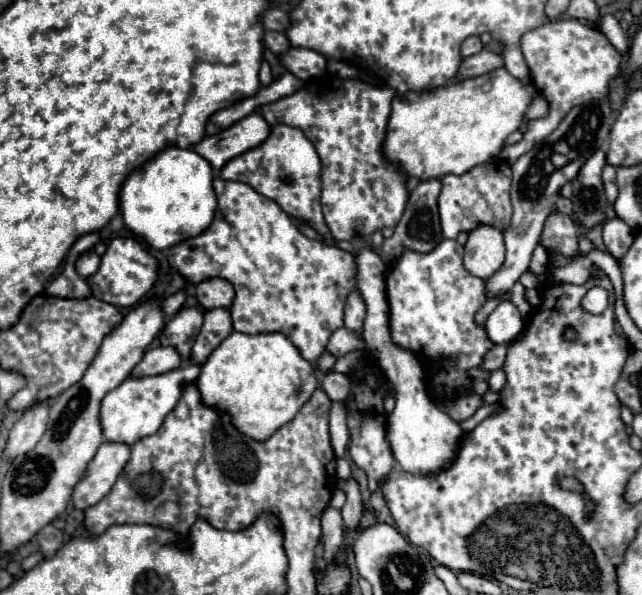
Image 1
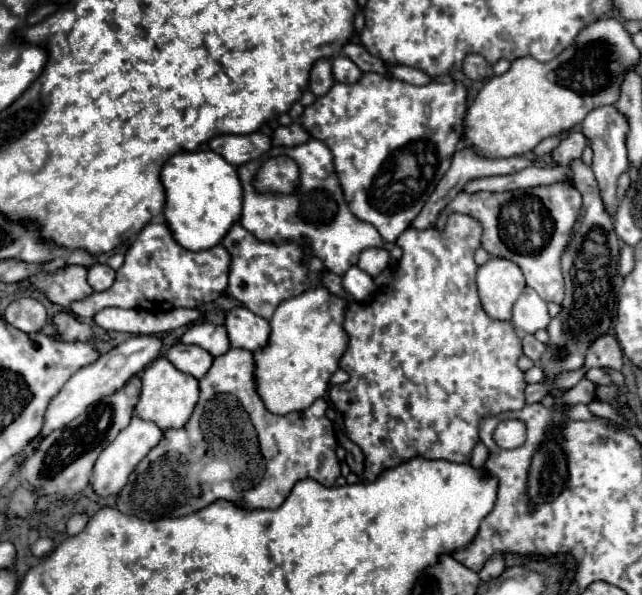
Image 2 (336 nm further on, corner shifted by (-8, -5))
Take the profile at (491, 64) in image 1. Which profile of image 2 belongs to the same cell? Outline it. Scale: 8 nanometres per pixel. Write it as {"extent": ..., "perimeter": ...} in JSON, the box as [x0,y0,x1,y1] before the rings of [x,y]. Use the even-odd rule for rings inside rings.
{"extent":[297,73,467,243],"perimeter":[[[363,73],[357,83],[335,83],[329,93],[305,107],[297,123],[305,123],[305,131],[331,149],[337,179],[341,183],[349,211],[365,223],[371,223],[383,241],[395,243],[397,237],[419,215],[425,201],[433,193],[439,179],[451,165],[457,143],[463,133],[463,117],[467,111],[467,87],[461,81],[431,81],[427,85],[409,85],[379,73]]]}

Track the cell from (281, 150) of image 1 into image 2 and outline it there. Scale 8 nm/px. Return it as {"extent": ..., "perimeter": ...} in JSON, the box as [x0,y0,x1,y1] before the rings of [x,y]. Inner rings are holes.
{"extent":[237,139,381,275],"perimeter":[[[309,139],[303,145],[287,147],[285,155],[297,161],[301,169],[301,191],[289,195],[273,195],[269,193],[257,193],[253,189],[254,174],[260,163],[251,165],[239,165],[237,173],[243,185],[243,211],[241,211],[241,225],[253,233],[255,237],[263,241],[283,241],[293,239],[303,243],[303,237],[307,235],[311,239],[313,253],[321,257],[327,271],[343,275],[351,265],[357,263],[359,253],[369,247],[381,247],[381,235],[377,229],[369,223],[359,221],[353,217],[343,201],[343,191],[339,187],[335,169],[333,169],[333,157],[325,143],[317,139]]]}

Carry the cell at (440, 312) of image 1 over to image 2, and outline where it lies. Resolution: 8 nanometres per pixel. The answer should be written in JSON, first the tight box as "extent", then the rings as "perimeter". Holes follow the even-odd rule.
{"extent":[329,213,527,481],"perimeter":[[[459,213],[449,215],[445,231],[437,231],[437,229],[417,231],[417,229],[409,227],[397,239],[397,245],[403,249],[403,257],[397,265],[397,273],[395,273],[393,283],[389,287],[381,289],[377,293],[377,297],[371,299],[369,303],[351,303],[351,307],[347,309],[343,329],[345,329],[349,341],[347,341],[347,349],[339,361],[339,367],[349,373],[349,381],[343,385],[333,385],[329,389],[329,397],[331,397],[333,405],[337,407],[337,411],[343,415],[345,431],[347,431],[349,439],[353,443],[357,443],[365,455],[365,475],[363,475],[365,481],[375,481],[383,471],[393,469],[393,467],[397,467],[397,465],[413,459],[413,457],[445,459],[445,461],[453,461],[453,463],[469,463],[471,451],[473,451],[475,443],[479,441],[481,419],[493,417],[493,415],[499,415],[505,411],[517,411],[517,409],[523,409],[523,405],[525,405],[523,389],[527,383],[523,379],[523,371],[517,367],[517,359],[523,355],[521,335],[515,331],[515,327],[509,321],[491,319],[485,313],[485,309],[481,307],[481,301],[477,295],[477,285],[475,285],[477,263],[473,261],[473,253],[479,247],[479,243],[481,243],[481,225],[479,225],[479,221],[475,221],[469,215],[459,215]]]}

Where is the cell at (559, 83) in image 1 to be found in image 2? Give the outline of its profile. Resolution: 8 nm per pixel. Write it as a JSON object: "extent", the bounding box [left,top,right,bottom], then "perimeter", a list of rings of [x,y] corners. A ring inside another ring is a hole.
{"extent":[551,133,587,165],"perimeter":[[[569,133],[565,139],[561,139],[559,147],[551,151],[551,159],[557,165],[569,165],[573,159],[581,159],[585,147],[587,139],[583,137],[583,133]]]}

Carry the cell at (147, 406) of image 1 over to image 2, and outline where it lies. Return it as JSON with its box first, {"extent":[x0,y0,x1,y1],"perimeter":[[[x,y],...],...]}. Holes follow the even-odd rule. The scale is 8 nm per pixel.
{"extent":[135,357,199,431],"perimeter":[[[159,357],[149,367],[145,367],[141,379],[143,379],[143,387],[141,387],[139,401],[135,405],[135,415],[145,421],[157,423],[161,431],[181,429],[189,421],[193,407],[197,405],[197,399],[199,399],[197,379],[187,373],[177,371],[165,357]]]}

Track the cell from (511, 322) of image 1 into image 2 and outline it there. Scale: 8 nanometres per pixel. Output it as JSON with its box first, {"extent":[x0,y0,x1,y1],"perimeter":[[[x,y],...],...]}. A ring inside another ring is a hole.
{"extent":[511,287,551,333],"perimeter":[[[525,287],[523,295],[513,305],[511,323],[515,329],[523,333],[535,333],[539,329],[547,329],[551,317],[547,317],[547,303],[533,291],[531,287]]]}

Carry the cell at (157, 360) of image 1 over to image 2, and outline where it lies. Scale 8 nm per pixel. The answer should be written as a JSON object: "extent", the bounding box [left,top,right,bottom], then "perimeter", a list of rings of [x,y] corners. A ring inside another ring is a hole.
{"extent":[165,343,213,379],"perimeter":[[[175,343],[167,355],[165,355],[179,371],[185,371],[193,375],[195,379],[201,379],[207,369],[213,363],[213,355],[209,355],[205,349],[197,345],[185,345],[185,343]]]}

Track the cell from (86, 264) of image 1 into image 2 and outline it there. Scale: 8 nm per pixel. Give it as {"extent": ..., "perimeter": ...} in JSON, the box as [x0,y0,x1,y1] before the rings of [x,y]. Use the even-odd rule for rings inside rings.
{"extent":[89,265,115,291],"perimeter":[[[91,265],[89,267],[89,285],[95,291],[105,291],[113,285],[115,271],[109,265]]]}

